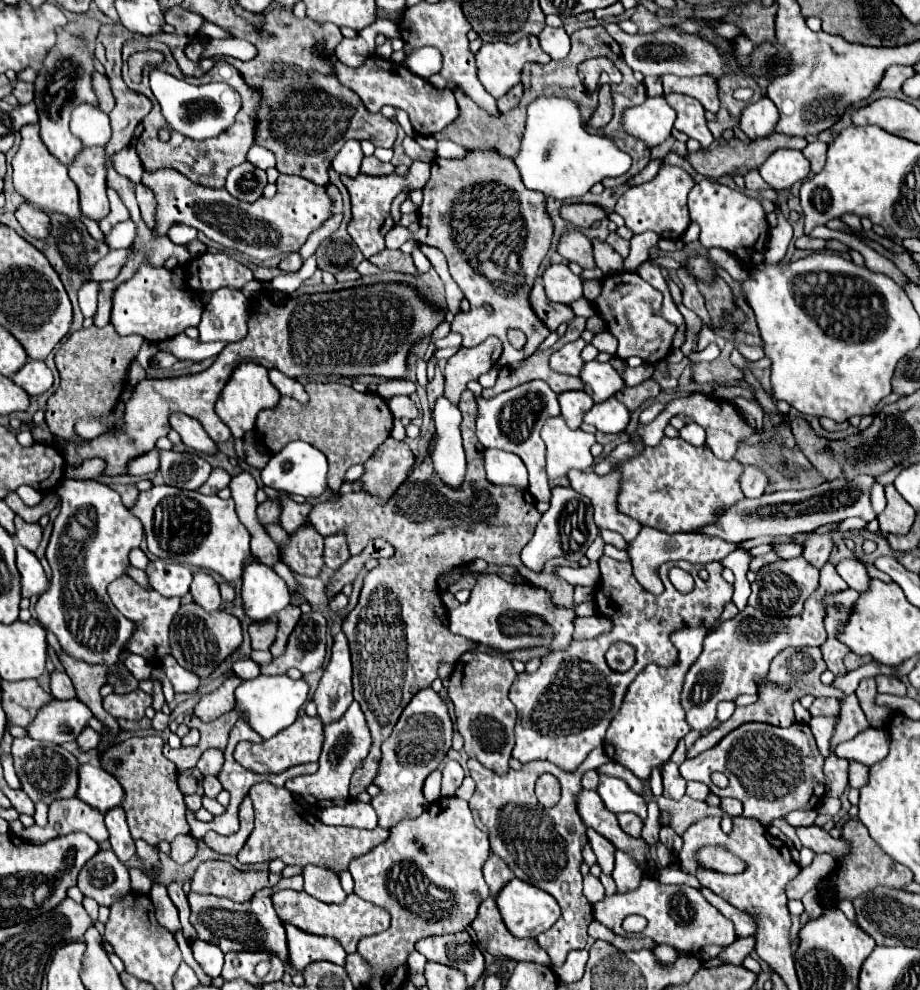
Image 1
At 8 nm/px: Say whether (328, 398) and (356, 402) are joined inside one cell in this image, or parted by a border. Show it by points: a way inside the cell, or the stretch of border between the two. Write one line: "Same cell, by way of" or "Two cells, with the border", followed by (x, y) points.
Same cell, by way of (342, 400)

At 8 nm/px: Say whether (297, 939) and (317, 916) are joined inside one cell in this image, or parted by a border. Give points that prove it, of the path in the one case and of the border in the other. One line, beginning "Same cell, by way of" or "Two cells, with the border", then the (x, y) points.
Two cells, with the border (283, 922), (292, 923), (292, 925), (299, 927), (302, 931), (306, 931), (306, 933), (334, 937), (334, 939), (340, 941), (347, 954)

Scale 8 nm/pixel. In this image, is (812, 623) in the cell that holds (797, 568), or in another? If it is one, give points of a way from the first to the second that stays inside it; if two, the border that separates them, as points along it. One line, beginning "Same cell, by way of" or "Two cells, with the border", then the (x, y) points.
Two cells, with the border (747, 605), (760, 609), (762, 613), (770, 617), (797, 617), (804, 612), (806, 601), (813, 596), (819, 587), (819, 570)

